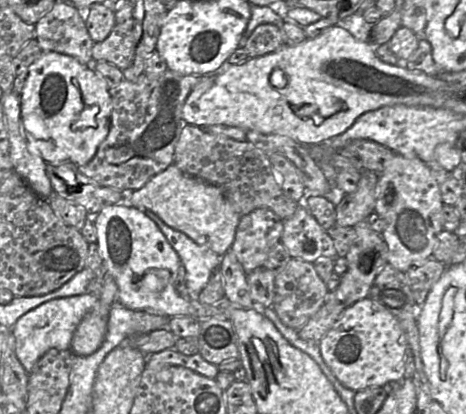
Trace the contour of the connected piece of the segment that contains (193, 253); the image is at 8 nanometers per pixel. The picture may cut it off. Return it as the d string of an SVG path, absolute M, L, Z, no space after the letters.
M143 210L152 219L170 245L180 256L186 270L186 286L190 299L198 300L212 271L221 264L221 256L206 246L199 245L185 233L173 229L151 210Z

